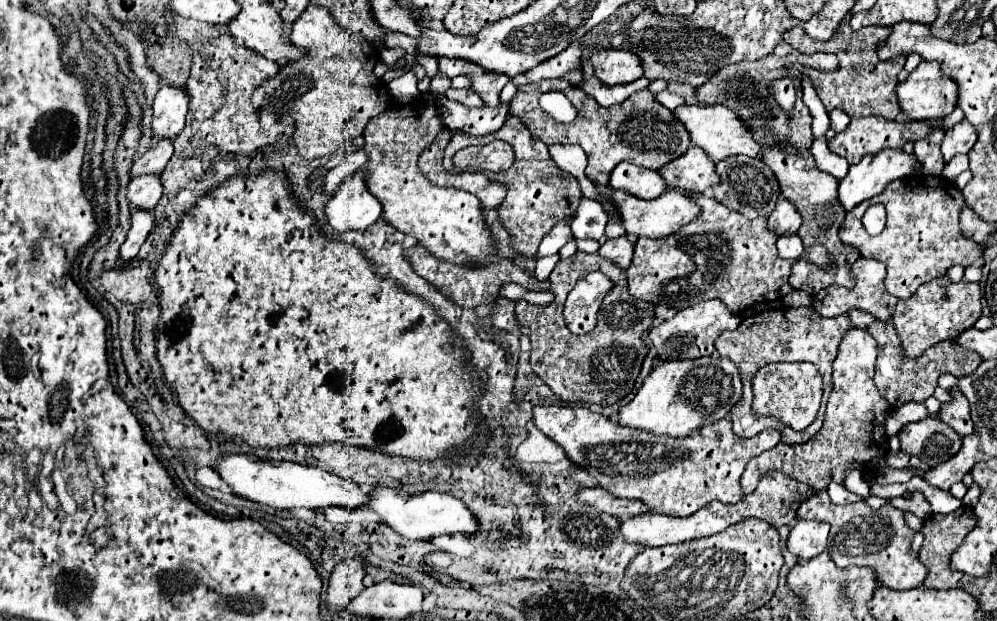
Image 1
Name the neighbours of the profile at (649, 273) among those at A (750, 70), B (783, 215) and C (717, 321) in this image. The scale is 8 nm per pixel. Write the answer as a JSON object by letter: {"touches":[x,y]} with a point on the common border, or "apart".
{"A":{"touches":[789,275]},"B":{"touches":[769,228]},"C":{"touches":[712,299]}}

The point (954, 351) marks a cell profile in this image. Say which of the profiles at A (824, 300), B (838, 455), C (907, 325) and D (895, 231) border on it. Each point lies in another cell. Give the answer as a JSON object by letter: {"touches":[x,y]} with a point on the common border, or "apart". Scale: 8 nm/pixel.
{"A":{"touches":[883,320]},"B":{"touches":[874,370]},"C":{"touches":[903,346]},"D":"apart"}

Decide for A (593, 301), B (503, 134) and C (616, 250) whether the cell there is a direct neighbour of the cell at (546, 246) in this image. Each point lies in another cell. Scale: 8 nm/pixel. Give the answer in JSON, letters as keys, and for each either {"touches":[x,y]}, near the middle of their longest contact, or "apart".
{"A":"apart","B":{"touches":[549,231]},"C":"apart"}

